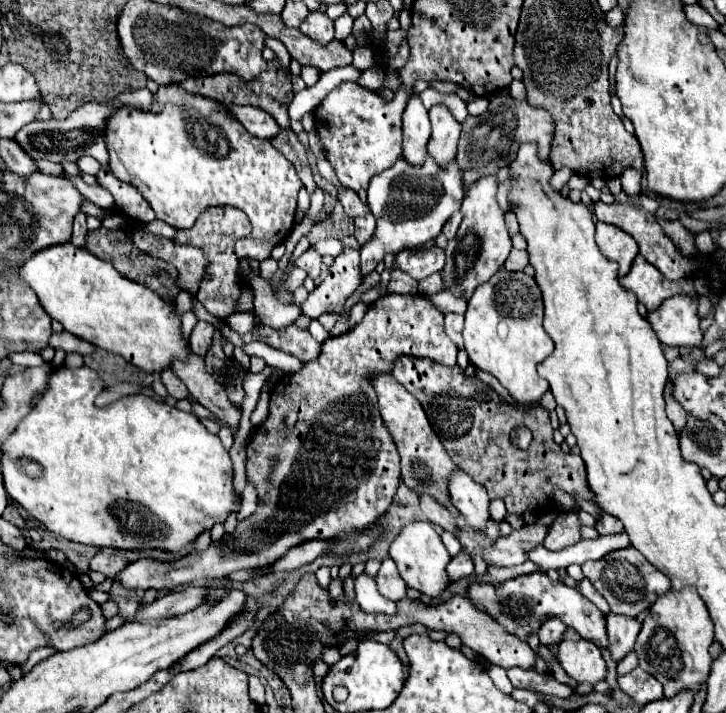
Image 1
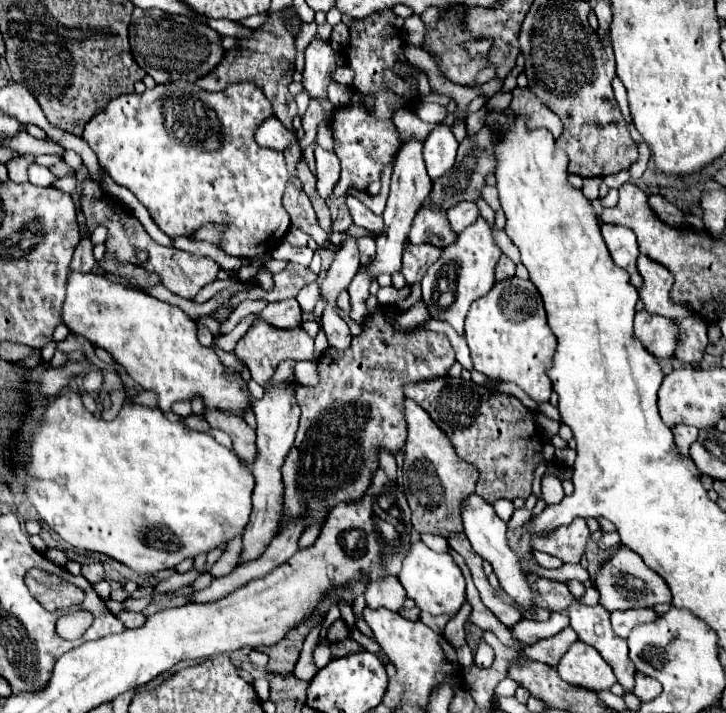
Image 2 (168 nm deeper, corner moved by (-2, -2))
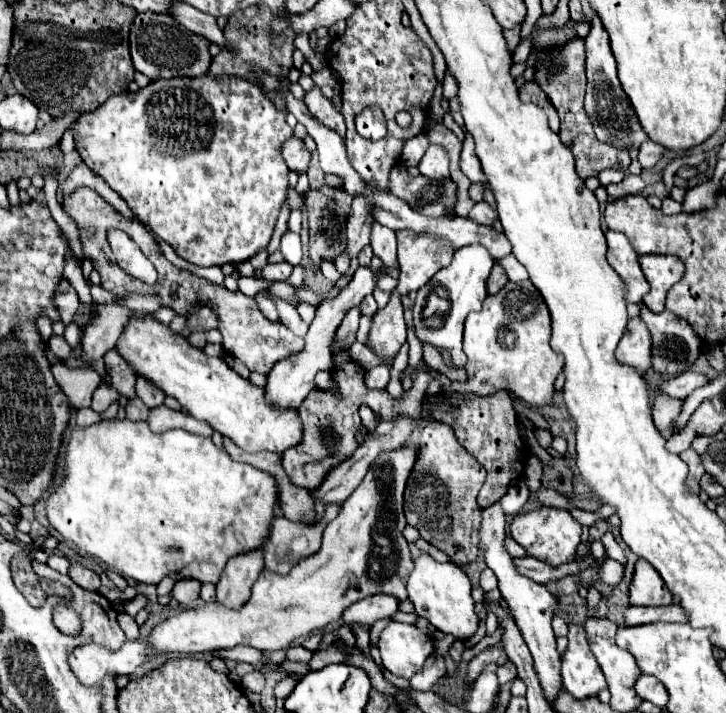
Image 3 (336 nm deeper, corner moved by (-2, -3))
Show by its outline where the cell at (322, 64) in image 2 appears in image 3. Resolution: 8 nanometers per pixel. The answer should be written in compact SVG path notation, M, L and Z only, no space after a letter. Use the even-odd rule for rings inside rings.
M314 86L314 90L306 94L306 106L308 106L308 110L310 110L326 128L334 130L336 134L340 134L340 136L344 138L344 134L346 134L344 118L342 118L342 114L332 106L332 102L322 96L322 92L320 92L318 86Z

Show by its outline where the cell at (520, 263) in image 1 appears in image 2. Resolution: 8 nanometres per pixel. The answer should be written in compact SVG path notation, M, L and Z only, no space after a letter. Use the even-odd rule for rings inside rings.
M502 255L500 261L498 261L498 269L496 269L496 281L514 277L514 273L516 273L516 263L514 263L510 257Z

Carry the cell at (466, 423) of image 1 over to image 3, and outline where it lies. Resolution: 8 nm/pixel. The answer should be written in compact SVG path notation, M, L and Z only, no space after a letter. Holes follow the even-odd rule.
M500 390L488 398L478 398L476 394L450 394L442 400L434 398L434 420L448 424L458 442L486 468L486 482L478 494L478 504L482 508L498 502L510 484L522 476L526 466L526 450L521 452L524 440L519 434L519 420L512 398L506 390Z

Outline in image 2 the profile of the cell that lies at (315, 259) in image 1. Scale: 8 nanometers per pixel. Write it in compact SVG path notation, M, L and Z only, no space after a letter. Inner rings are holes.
M288 263L284 271L276 273L274 275L274 287L270 291L262 289L262 287L252 287L250 291L244 291L242 295L238 295L234 299L234 307L244 301L244 299L266 299L266 301L282 301L282 299L290 299L290 297L296 297L298 291L316 281L316 275L308 269L308 267L302 267L298 263Z

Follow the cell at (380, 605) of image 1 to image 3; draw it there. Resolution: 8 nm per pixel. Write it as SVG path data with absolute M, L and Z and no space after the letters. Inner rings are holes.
M390 622L382 630L378 648L384 668L402 678L412 678L422 670L424 660L434 650L430 636L422 634L414 624L402 622Z

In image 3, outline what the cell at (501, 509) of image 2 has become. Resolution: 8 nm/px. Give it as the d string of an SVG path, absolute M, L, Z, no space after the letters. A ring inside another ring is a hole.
M520 478L518 482L514 482L514 486L510 486L510 490L500 500L504 514L518 514L528 498L530 498L530 490L524 484L524 478Z

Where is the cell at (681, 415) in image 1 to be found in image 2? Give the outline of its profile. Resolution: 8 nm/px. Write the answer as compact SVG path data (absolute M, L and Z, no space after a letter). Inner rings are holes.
M674 425L672 427L672 433L674 433L674 439L676 439L676 445L678 449L688 455L688 447L698 439L698 429L690 427L690 425Z

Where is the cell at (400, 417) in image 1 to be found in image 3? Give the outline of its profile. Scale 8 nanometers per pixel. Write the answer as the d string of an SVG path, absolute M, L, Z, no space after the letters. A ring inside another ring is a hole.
M428 422L420 432L420 456L414 466L404 492L404 516L410 526L420 532L428 544L446 552L450 562L464 566L478 556L478 528L482 522L482 508L476 496L486 478L486 470L474 456L456 440L450 426L442 422Z

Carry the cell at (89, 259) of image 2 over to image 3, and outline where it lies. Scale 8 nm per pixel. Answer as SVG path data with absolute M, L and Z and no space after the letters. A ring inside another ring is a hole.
M62 280L62 282L58 284L58 288L56 288L54 300L56 300L54 306L60 310L60 312L58 312L58 314L60 314L60 320L62 320L64 324L70 324L70 322L72 322L72 316L74 316L74 312L76 312L76 308L78 308L78 304L80 304L76 290L74 290L66 280Z

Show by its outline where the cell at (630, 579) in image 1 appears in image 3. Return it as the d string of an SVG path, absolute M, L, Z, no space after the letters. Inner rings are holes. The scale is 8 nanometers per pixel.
M638 560L634 580L630 584L632 606L666 606L672 604L672 594L660 574L646 560Z

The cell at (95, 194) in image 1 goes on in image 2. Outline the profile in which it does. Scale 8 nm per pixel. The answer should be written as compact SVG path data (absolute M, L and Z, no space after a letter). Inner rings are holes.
M32 165L32 173L28 173L30 177L30 183L34 185L40 185L40 187L52 187L60 177L56 177L48 167L42 167L42 165Z

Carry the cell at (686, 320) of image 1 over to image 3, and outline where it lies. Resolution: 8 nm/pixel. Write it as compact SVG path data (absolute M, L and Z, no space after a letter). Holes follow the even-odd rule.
M630 318L624 338L618 342L616 360L638 372L650 370L650 332L640 318Z

